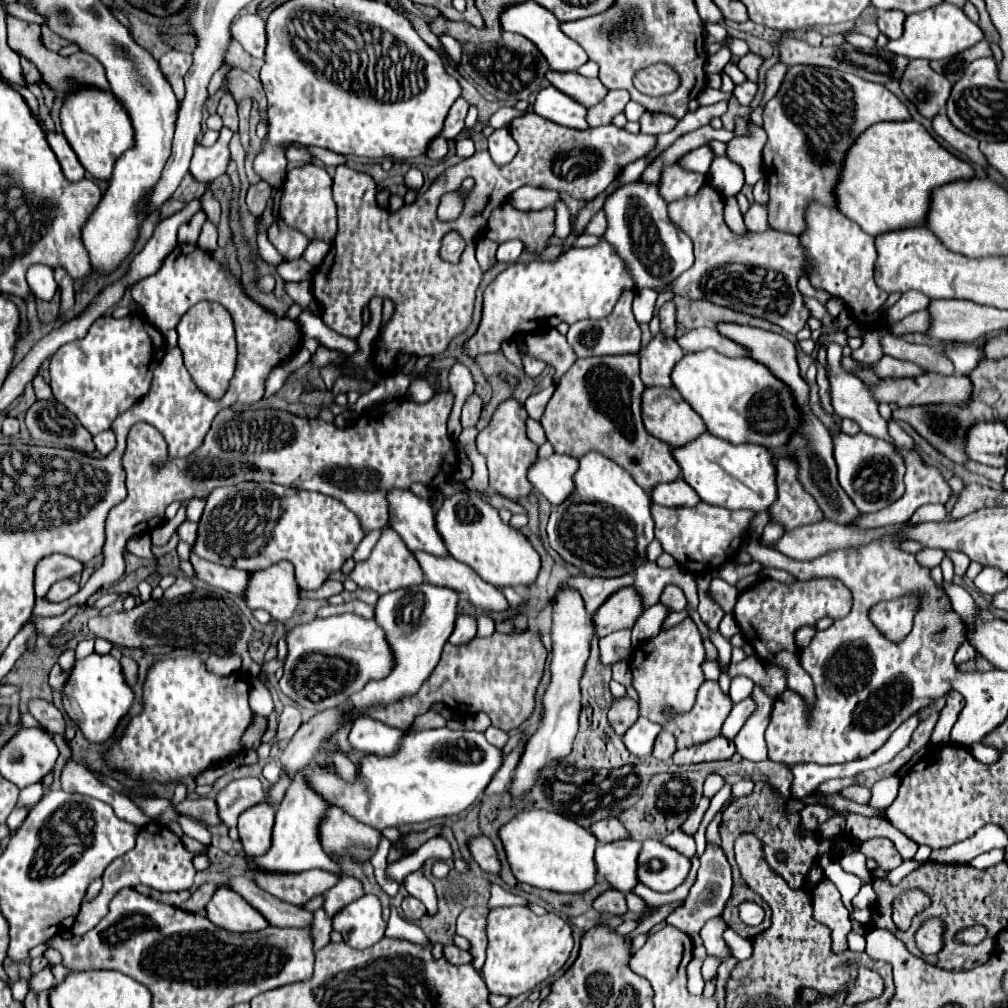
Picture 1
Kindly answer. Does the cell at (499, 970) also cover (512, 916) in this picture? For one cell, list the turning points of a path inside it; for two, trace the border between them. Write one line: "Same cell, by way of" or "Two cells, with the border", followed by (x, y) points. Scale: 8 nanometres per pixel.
Same cell, by way of (522, 944)

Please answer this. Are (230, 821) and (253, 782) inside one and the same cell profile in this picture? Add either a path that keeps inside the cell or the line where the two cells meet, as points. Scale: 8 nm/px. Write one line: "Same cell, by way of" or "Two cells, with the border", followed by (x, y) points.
Same cell, by way of (230, 820), (244, 801)

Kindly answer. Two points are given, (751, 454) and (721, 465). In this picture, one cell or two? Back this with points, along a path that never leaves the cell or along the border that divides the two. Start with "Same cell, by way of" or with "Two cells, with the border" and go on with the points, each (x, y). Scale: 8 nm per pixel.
Same cell, by way of (725, 464)

